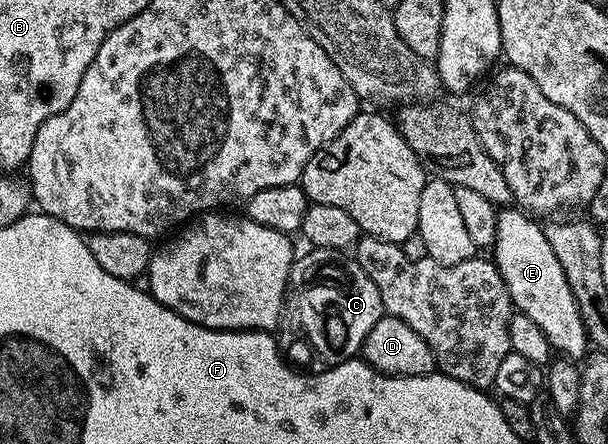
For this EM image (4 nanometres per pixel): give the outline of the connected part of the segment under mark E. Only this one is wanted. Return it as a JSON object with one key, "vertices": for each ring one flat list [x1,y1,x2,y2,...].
{"vertices":[[513,210,497,213,495,263,505,279,513,307,539,325,539,330,547,334,549,347,554,353,573,362,580,361,590,351,591,341,585,332,579,306,571,294,571,286,567,286,563,266,559,266,559,258,555,258,555,250,551,250,551,242,547,242,544,227,536,224,533,221,536,219,530,218,524,211,509,211]]}

